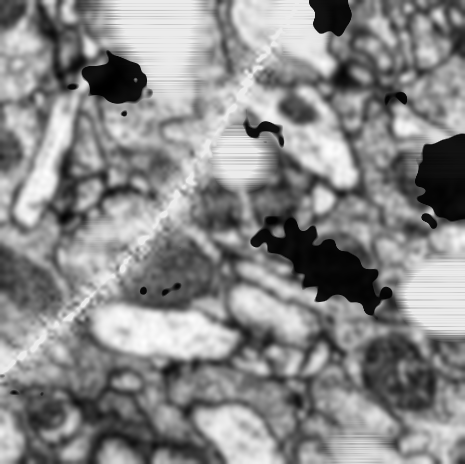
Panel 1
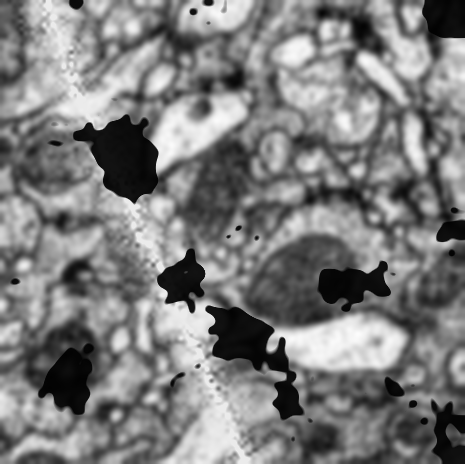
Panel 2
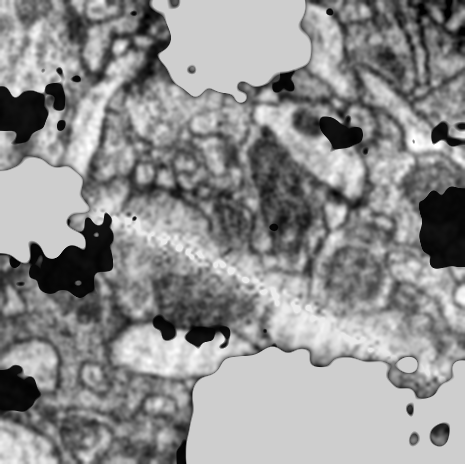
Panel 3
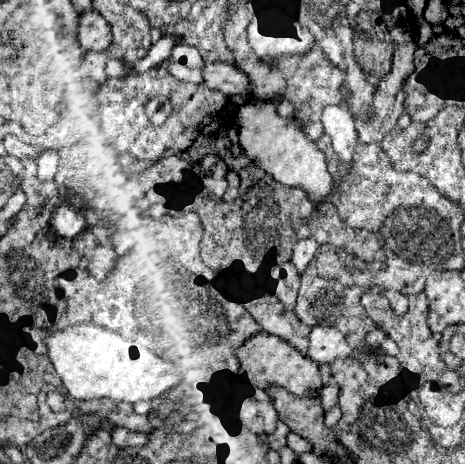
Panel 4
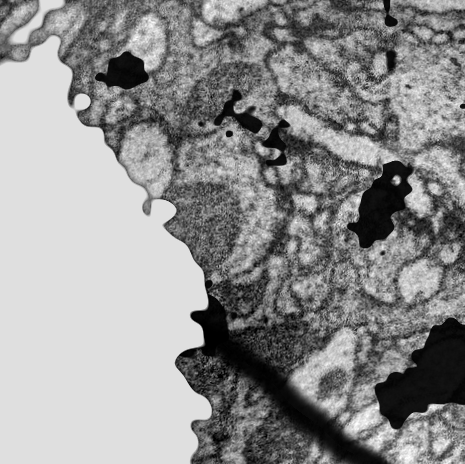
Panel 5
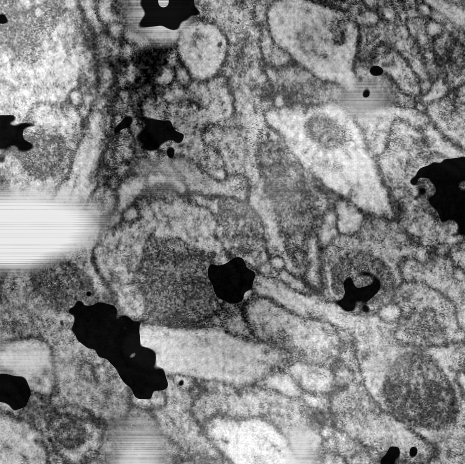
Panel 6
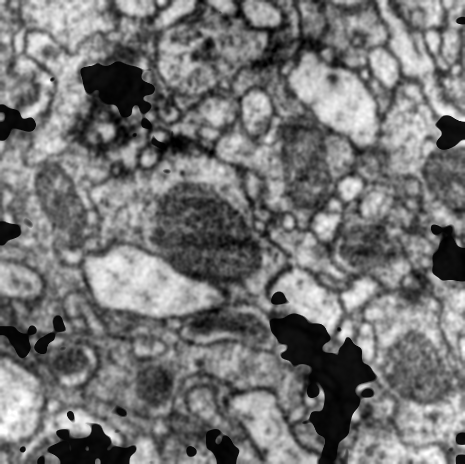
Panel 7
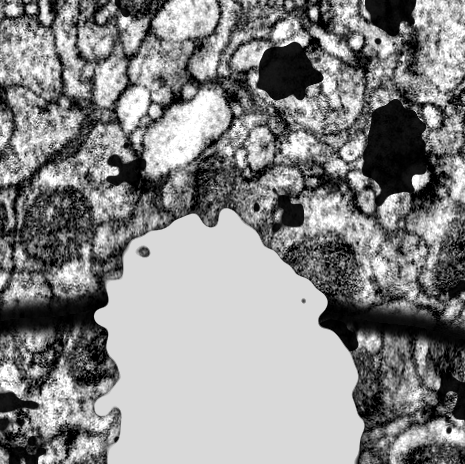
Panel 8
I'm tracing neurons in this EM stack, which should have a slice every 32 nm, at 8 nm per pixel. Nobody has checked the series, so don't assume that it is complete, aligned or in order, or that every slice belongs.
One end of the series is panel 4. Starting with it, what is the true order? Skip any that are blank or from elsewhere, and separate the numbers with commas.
4, 8, 7, 2, 5, 3, 1, 6

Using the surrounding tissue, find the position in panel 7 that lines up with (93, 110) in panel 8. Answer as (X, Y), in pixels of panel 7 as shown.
(425, 75)

